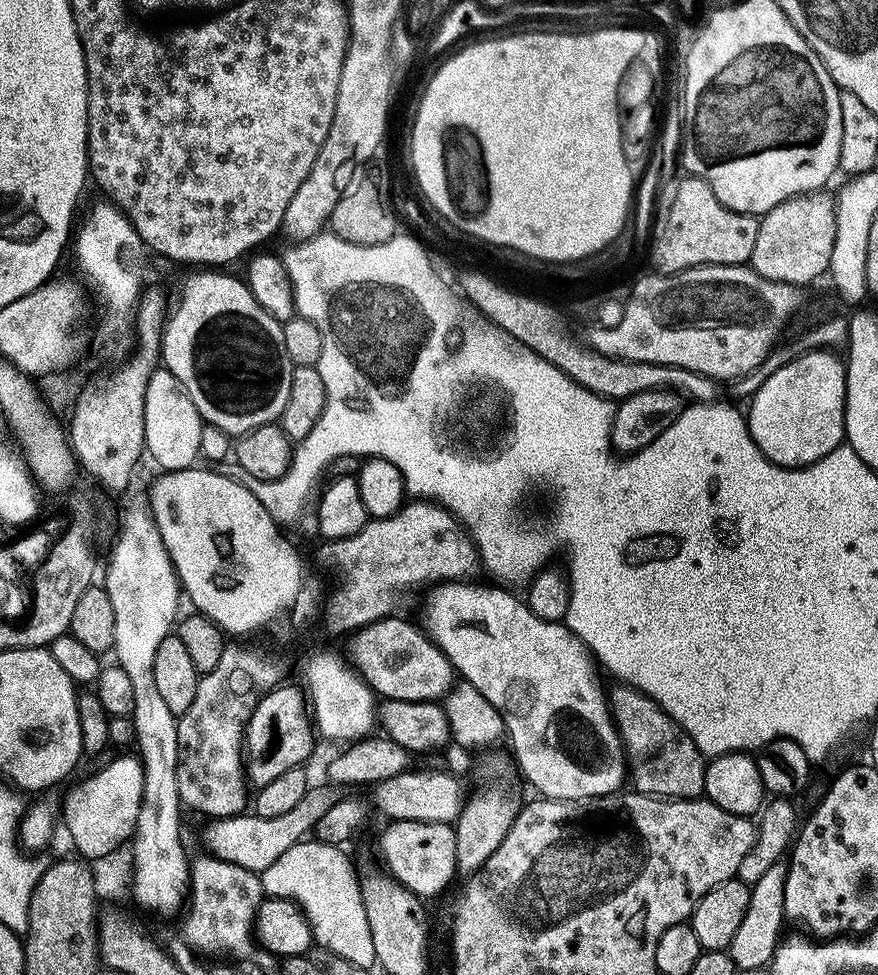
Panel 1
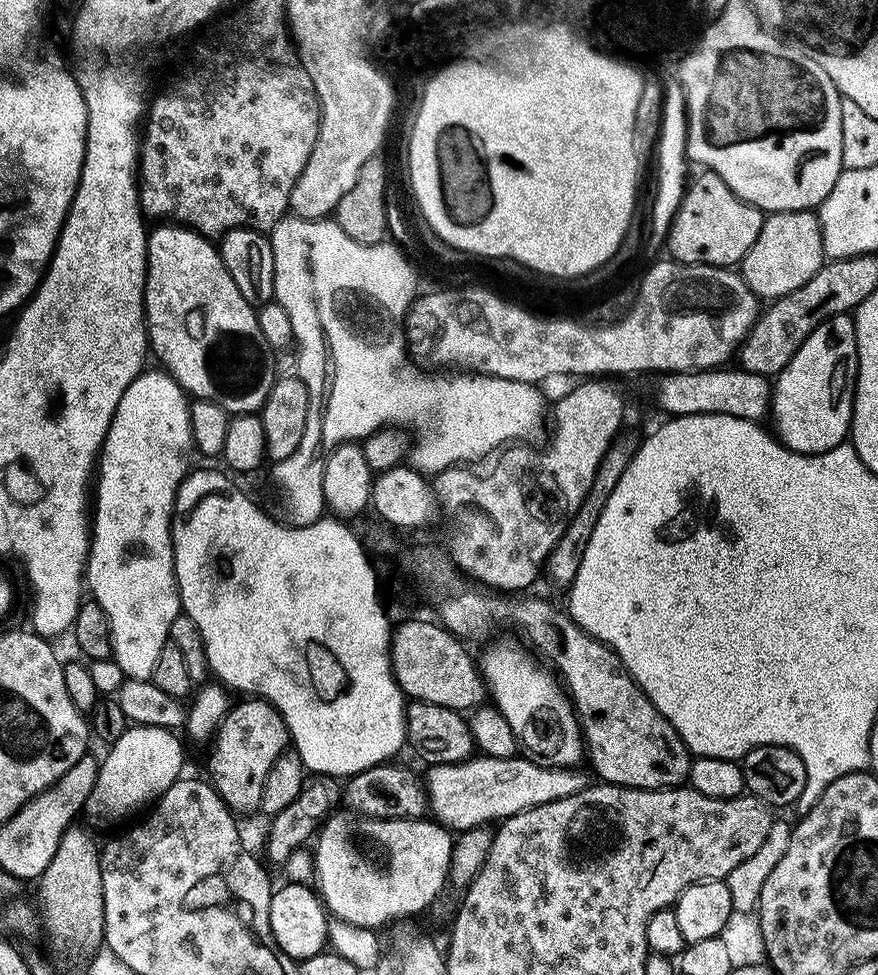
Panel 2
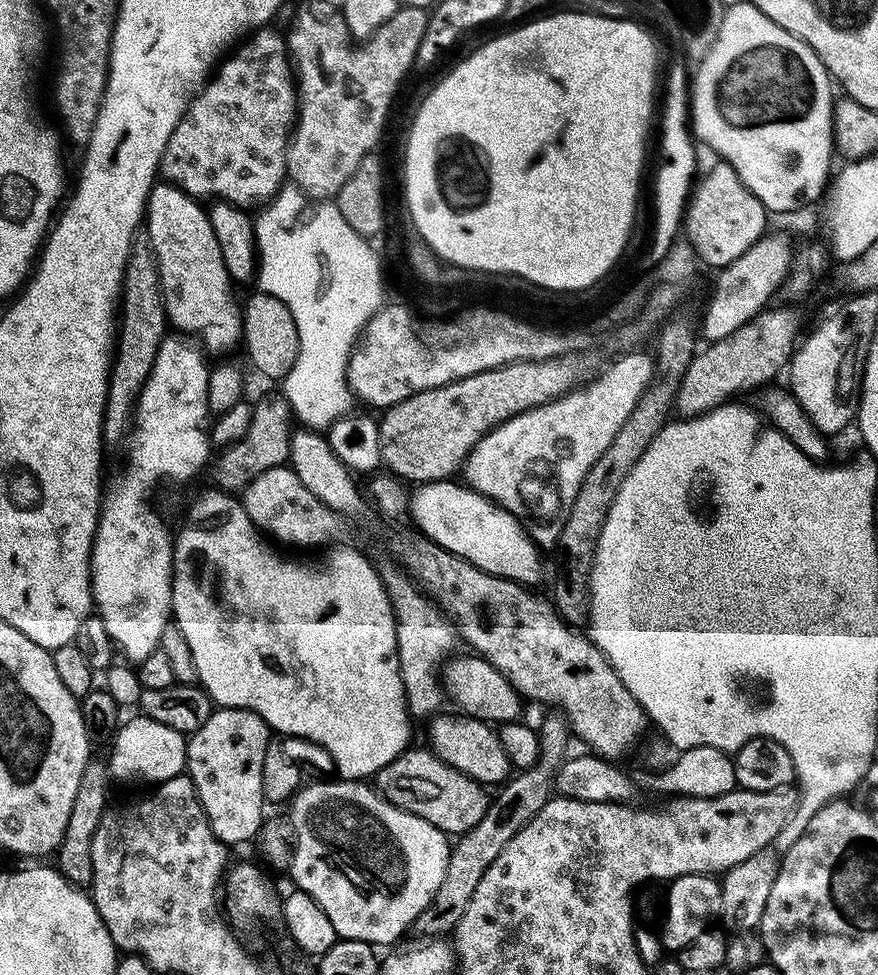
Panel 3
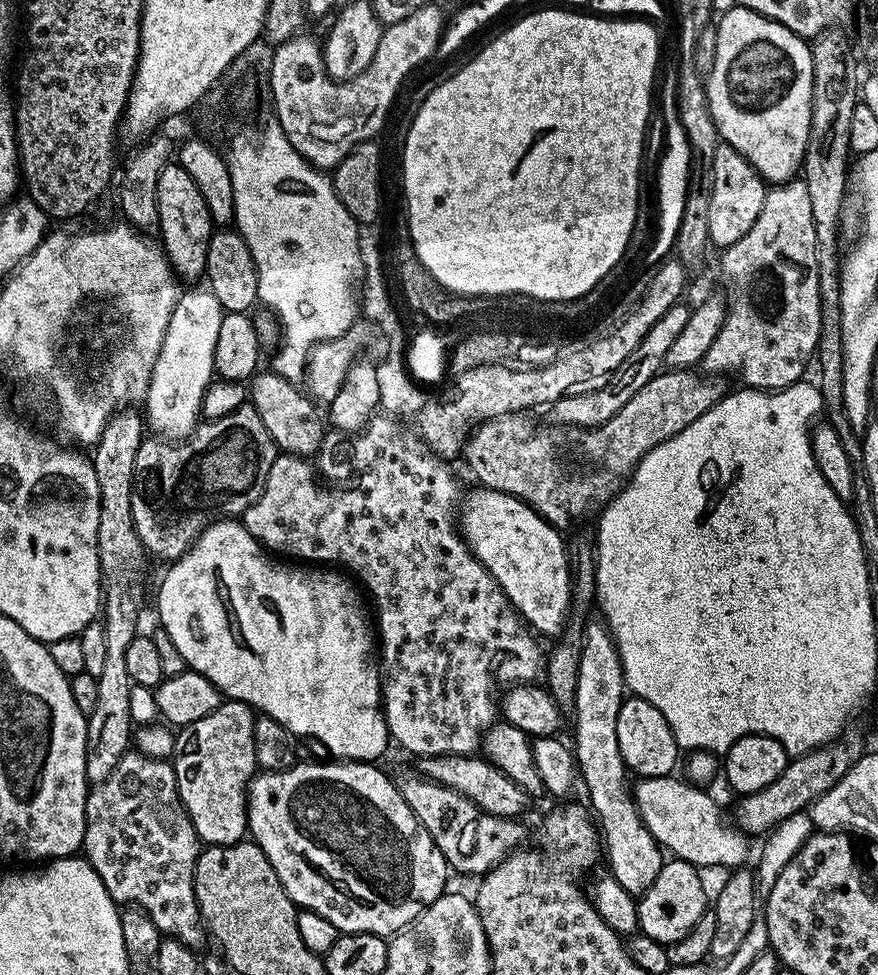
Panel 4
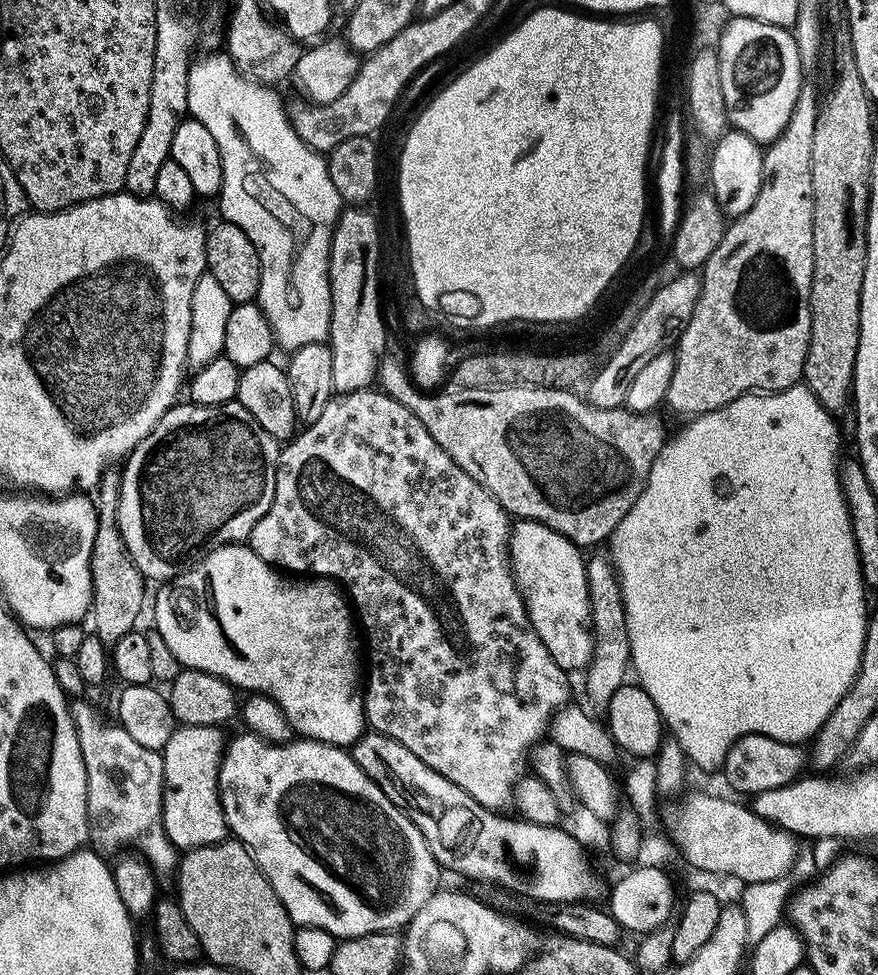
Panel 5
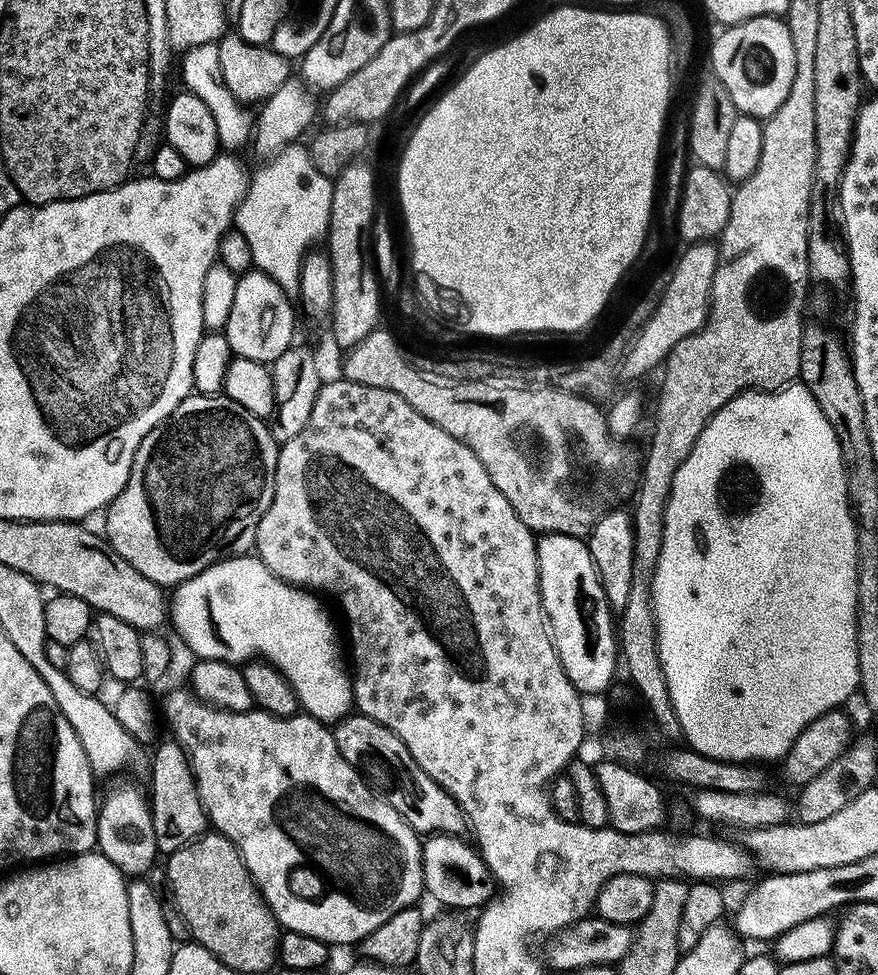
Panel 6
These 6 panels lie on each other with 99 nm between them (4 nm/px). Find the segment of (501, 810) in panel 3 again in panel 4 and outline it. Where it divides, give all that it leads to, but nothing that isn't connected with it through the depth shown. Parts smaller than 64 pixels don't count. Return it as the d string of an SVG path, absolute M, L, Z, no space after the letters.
M589 623L584 629L584 649L578 662L574 763L588 787L586 800L600 827L607 871L632 897L639 898L662 870L666 856L644 825L641 809L628 794L630 773L622 762L622 750L618 750L616 729L618 710L625 699L624 667L616 642L607 624Z

